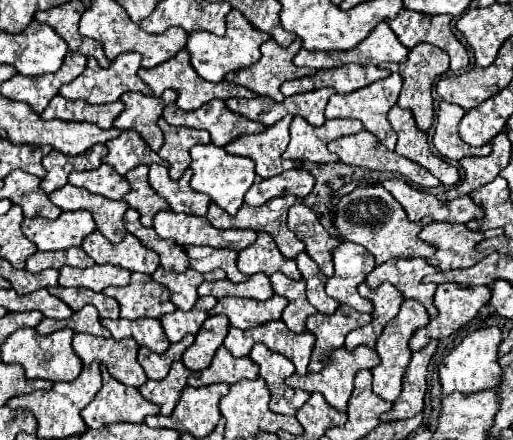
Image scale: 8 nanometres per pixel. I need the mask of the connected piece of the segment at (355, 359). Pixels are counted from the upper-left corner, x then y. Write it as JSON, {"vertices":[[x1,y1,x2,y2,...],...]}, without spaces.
{"vertices":[[357,346,353,352,337,348,335,352,331,352,329,362,321,372,300,376,298,386,307,392,321,392,333,408,345,412,347,400,353,390,353,376,361,368,375,368,377,364,379,356,373,348]]}

